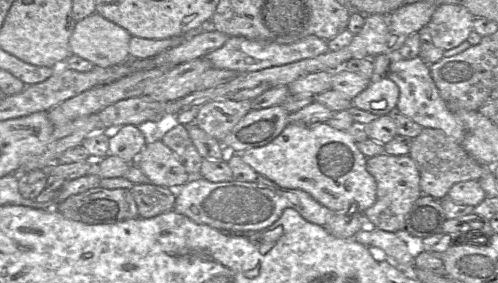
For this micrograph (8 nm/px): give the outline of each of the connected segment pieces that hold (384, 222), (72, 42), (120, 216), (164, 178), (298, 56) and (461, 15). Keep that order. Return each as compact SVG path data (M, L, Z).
M380 155L368 158L367 171L376 181L376 201L365 212L366 218L380 230L397 232L405 227L405 219L413 204L422 195L420 174L410 155Z
M94 13L75 23L69 40L70 52L94 66L118 65L131 59L131 37L122 27Z
M92 188L56 204L65 218L85 224L116 223L139 217L136 201L125 188Z
M162 141L146 144L135 165L147 176L151 184L157 186L184 185L192 178L176 154Z
M314 35L307 36L292 44L278 44L271 41L251 40L238 36L230 37L222 47L209 53L204 58L210 61L212 68L247 73L314 58L327 51L329 51L327 41Z
M443 4L436 8L427 27L434 45L446 51L467 41L474 16L461 5Z

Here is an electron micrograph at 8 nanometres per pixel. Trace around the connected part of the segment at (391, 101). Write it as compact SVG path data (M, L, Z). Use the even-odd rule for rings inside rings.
M386 76L373 78L369 86L351 100L351 104L377 117L393 114L397 112L399 93L399 87Z

